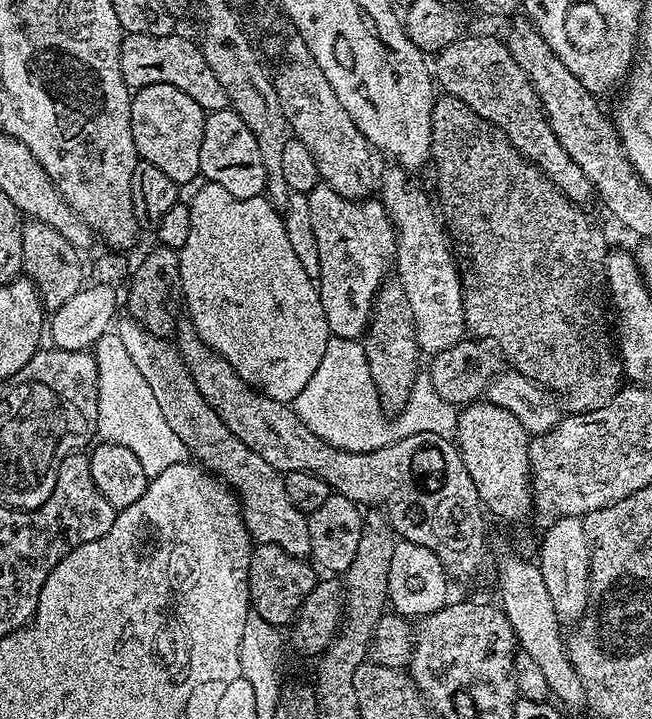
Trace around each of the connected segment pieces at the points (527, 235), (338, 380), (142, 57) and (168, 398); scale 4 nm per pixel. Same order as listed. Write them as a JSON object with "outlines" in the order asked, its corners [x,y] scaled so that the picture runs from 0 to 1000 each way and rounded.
{"outlines":[[[[676,132],[663,147],[663,216],[661,232],[669,232],[669,261],[675,266],[675,284],[684,317],[695,330],[706,332],[712,344],[712,356],[718,360],[718,378],[710,380],[712,396],[712,453],[713,458],[732,474],[747,476],[775,502],[779,501],[790,516],[798,517],[807,526],[813,526],[830,540],[839,540],[851,548],[867,563],[871,562],[879,574],[910,573],[923,570],[946,548],[951,547],[960,524],[951,491],[942,483],[940,469],[933,469],[933,456],[926,452],[926,420],[929,426],[931,362],[936,352],[933,334],[926,323],[894,295],[885,280],[874,277],[865,268],[857,267],[847,256],[847,249],[824,231],[814,228],[788,202],[779,196],[776,186],[764,181],[739,159],[727,159],[715,142],[709,142],[701,134]]],[[[505,466],[500,492],[494,492],[494,503],[488,503],[488,515],[482,515],[482,526],[469,531],[469,542],[457,548],[454,556],[446,558],[445,565],[506,620],[534,626],[537,629],[572,629],[581,623],[590,623],[603,612],[609,611],[610,599],[594,584],[592,570],[583,563],[583,549],[574,537],[574,526],[567,526],[567,509],[561,503],[557,477],[551,471],[532,473],[528,469]]],[[[199,45],[192,49],[184,61],[184,96],[196,124],[207,125],[238,117],[253,117],[279,125],[279,131],[291,131],[291,136],[298,136],[298,142],[304,142],[304,147],[310,147],[314,157],[333,156],[351,149],[353,140],[347,125],[340,122],[340,114],[334,114],[328,97],[322,97],[322,86],[316,86],[305,60],[299,54],[287,56],[285,51],[276,49],[232,50],[230,47],[212,47],[210,45]]],[[[201,442],[179,444],[175,466],[187,470],[187,483],[193,485],[193,492],[199,492],[199,499],[206,502],[206,510],[218,519],[218,526],[224,526],[230,544],[248,570],[248,581],[255,581],[261,598],[267,598],[267,604],[279,609],[288,623],[290,636],[308,651],[319,652],[327,662],[342,668],[362,686],[374,713],[374,729],[388,752],[393,757],[419,757],[439,765],[439,771],[446,773],[477,775],[472,718],[459,712],[451,698],[445,698],[436,662],[420,654],[414,643],[396,637],[396,631],[390,631],[390,626],[383,626],[377,615],[353,604],[347,587],[334,581],[322,559],[316,559],[304,537],[298,537],[298,526],[291,526],[291,515],[282,508],[276,485],[268,477],[250,467],[230,465],[210,445]]]]}

